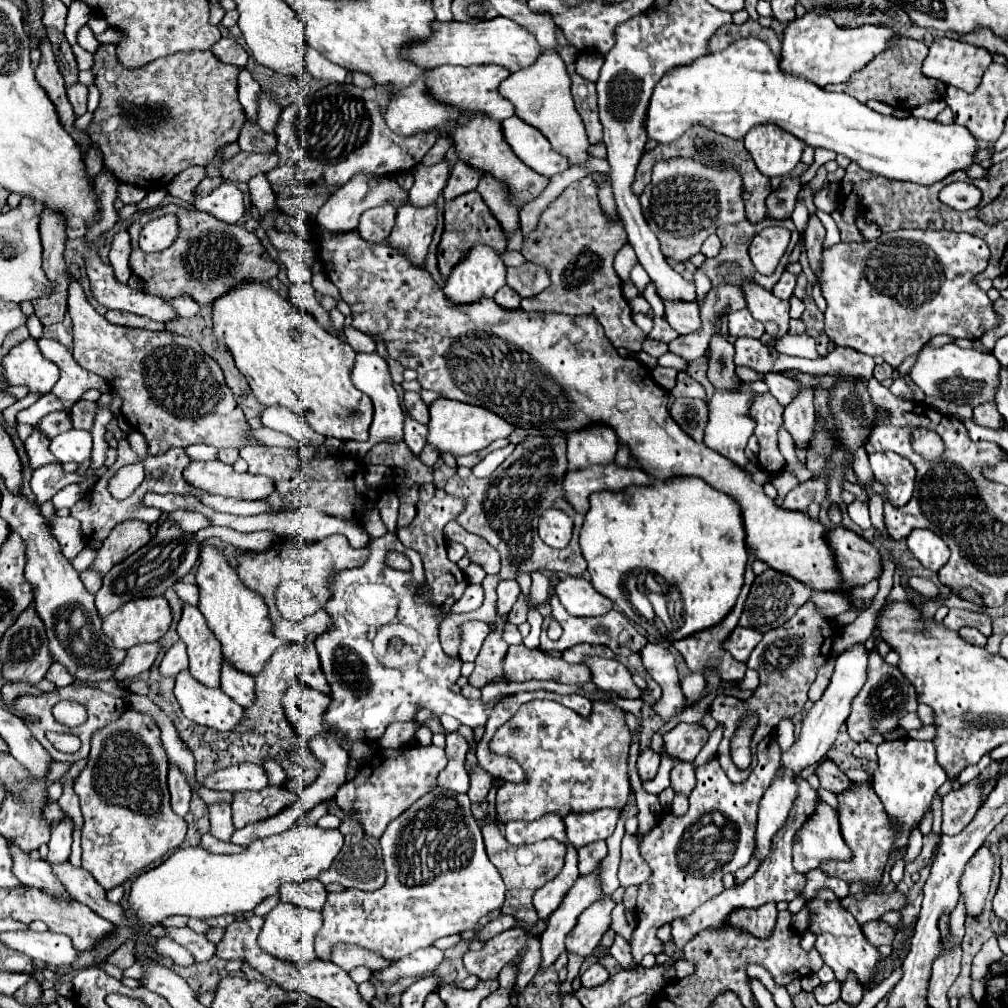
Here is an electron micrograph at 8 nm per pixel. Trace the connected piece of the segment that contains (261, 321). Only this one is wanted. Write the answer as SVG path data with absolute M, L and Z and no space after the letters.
M246 282L240 284L234 292L218 298L214 304L214 336L224 342L234 360L238 370L248 380L254 396L264 406L284 406L298 414L306 424L326 436L338 440L368 440L368 428L372 422L372 400L360 392L350 378L354 368L356 352L342 340L328 334L312 316L300 312L292 306L290 300L284 300L280 294L270 290L268 284L254 284Z

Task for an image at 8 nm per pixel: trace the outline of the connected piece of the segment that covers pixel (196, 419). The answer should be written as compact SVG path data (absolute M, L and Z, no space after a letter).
M76 280L70 282L68 314L74 322L74 360L84 370L102 376L122 396L122 416L146 438L148 456L176 446L210 444L240 450L258 442L248 436L250 426L230 388L226 388L220 366L196 340L170 332L114 326L90 306Z

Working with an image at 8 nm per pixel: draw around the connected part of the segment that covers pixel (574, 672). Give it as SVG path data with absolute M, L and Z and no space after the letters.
M524 644L510 646L504 658L504 674L510 682L526 680L556 680L562 684L592 682L592 672L586 664L568 664L562 658L546 656L540 650L530 650Z

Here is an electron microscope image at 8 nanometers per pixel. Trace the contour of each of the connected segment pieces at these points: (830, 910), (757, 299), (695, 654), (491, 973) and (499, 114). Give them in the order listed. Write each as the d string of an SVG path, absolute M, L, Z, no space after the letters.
M820 890L818 896L812 902L808 902L806 906L812 910L810 930L818 936L816 948L820 952L822 960L834 970L836 980L844 982L848 978L848 974L854 972L862 986L870 984L874 980L874 972L876 972L878 964L882 962L882 954L878 952L878 948L868 944L866 936L860 930L860 924L854 920L854 916L850 916L850 912L846 912L840 906L838 896L830 890Z
M744 280L740 288L746 296L746 308L766 326L768 334L772 334L774 338L782 338L784 334L788 334L788 300L778 300L772 292L766 292L752 280Z
M754 556L748 558L746 586L744 586L744 590L742 590L742 594L740 594L740 598L738 598L734 610L732 610L720 624L716 624L714 628L708 628L708 630L696 632L696 634L692 634L692 636L688 636L688 638L684 638L684 640L674 640L674 642L672 642L672 646L684 656L684 660L686 660L686 664L688 664L688 668L690 668L692 672L700 672L700 674L704 674L708 668L714 668L714 670L720 674L722 682L734 682L734 680L742 680L742 678L744 678L744 674L746 674L746 664L734 660L728 652L724 652L724 650L722 650L722 642L730 636L730 632L734 630L734 626L738 624L738 618L740 618L740 614L742 614L742 604L744 604L744 600L746 600L746 594L748 594L748 590L750 590L750 584L754 582L752 562L754 562Z
M522 928L504 930L504 932L496 934L496 936L492 936L482 950L478 950L478 952L466 952L466 954L464 954L464 966L466 966L466 970L468 970L470 974L476 974L480 980L498 978L498 972L500 972L508 962L512 962L520 950L524 950L524 958L522 958L522 962L520 962L518 982L516 982L516 986L514 986L514 990L520 992L520 990L532 980L532 976L538 972L538 966L540 966L540 960L542 960L538 936L534 936L534 934L530 934L530 932L522 930Z
M480 64L480 66L438 66L430 72L426 72L426 80L428 80L428 90L436 100L442 100L444 104L456 106L460 110L466 112L466 116L462 118L462 122L468 120L470 112L484 112L486 116L494 118L494 120L506 120L510 116L514 116L514 106L510 104L510 100L506 100L500 92L498 86L502 80L506 80L510 76L510 72L502 66L496 64Z

